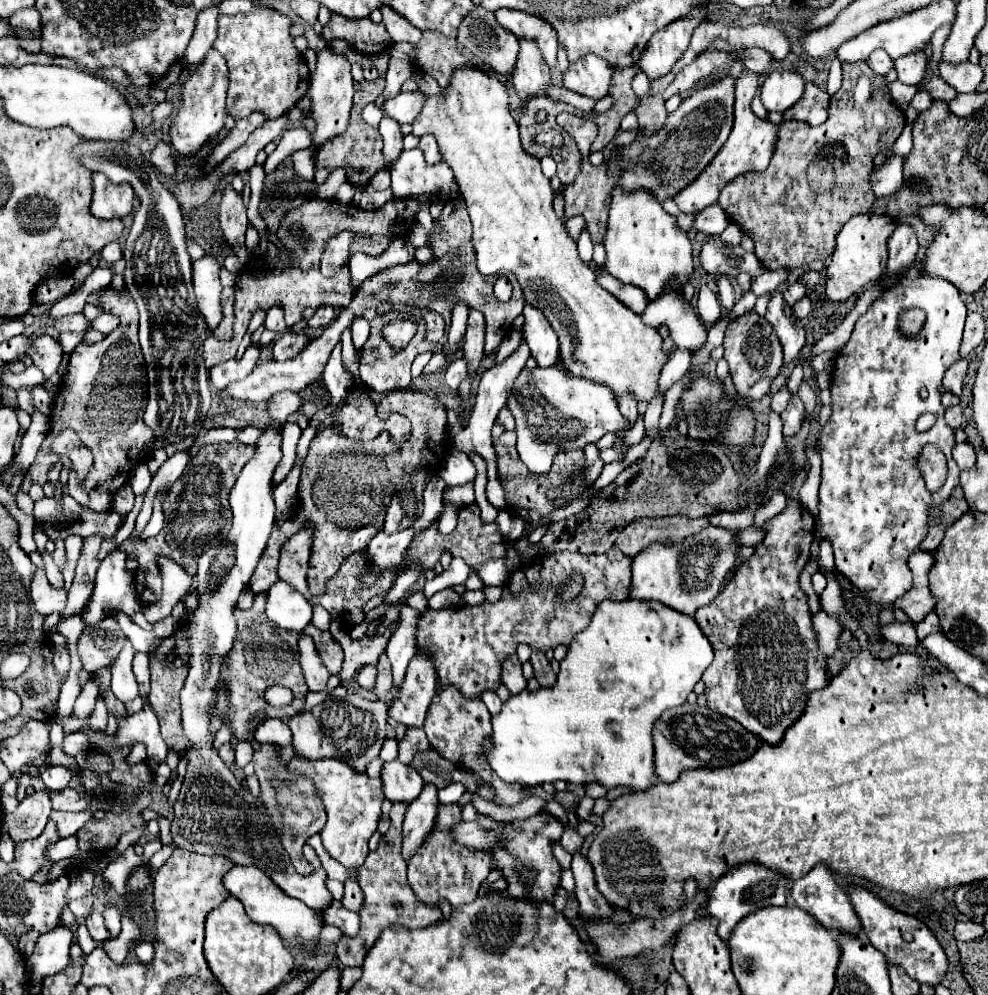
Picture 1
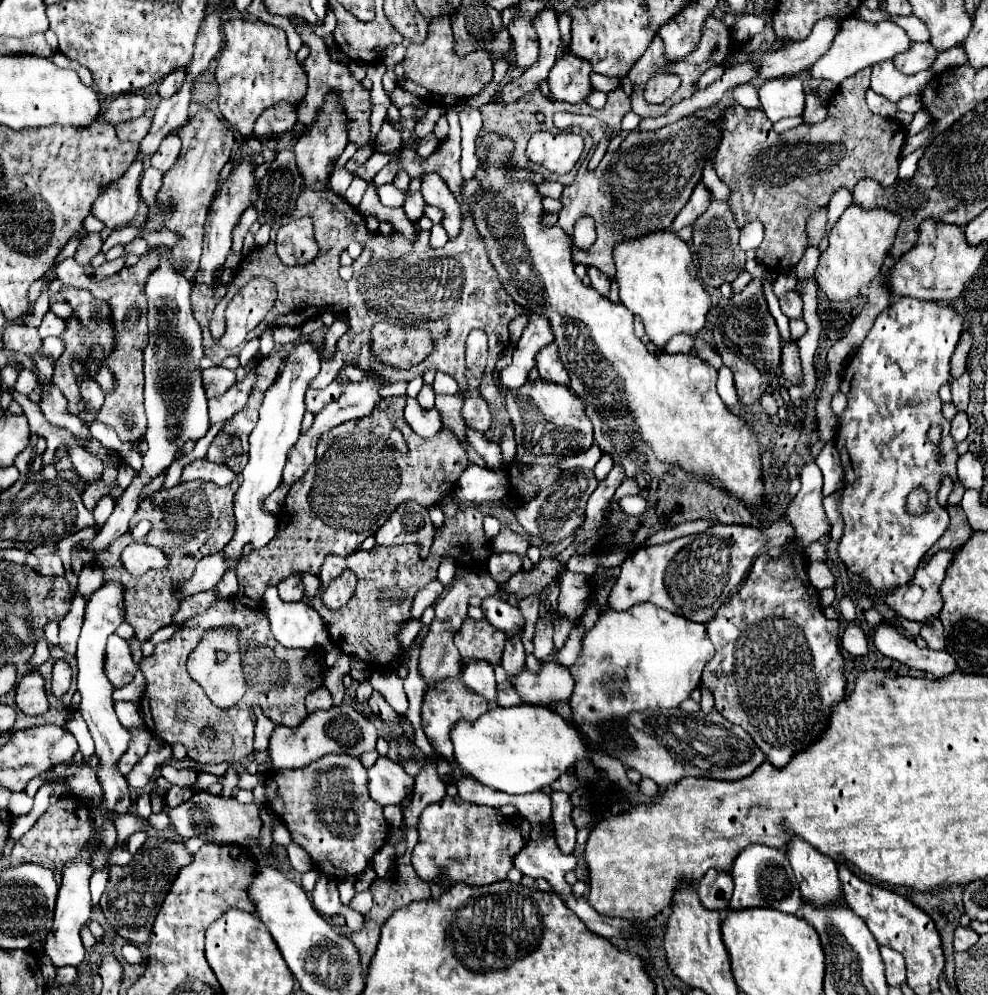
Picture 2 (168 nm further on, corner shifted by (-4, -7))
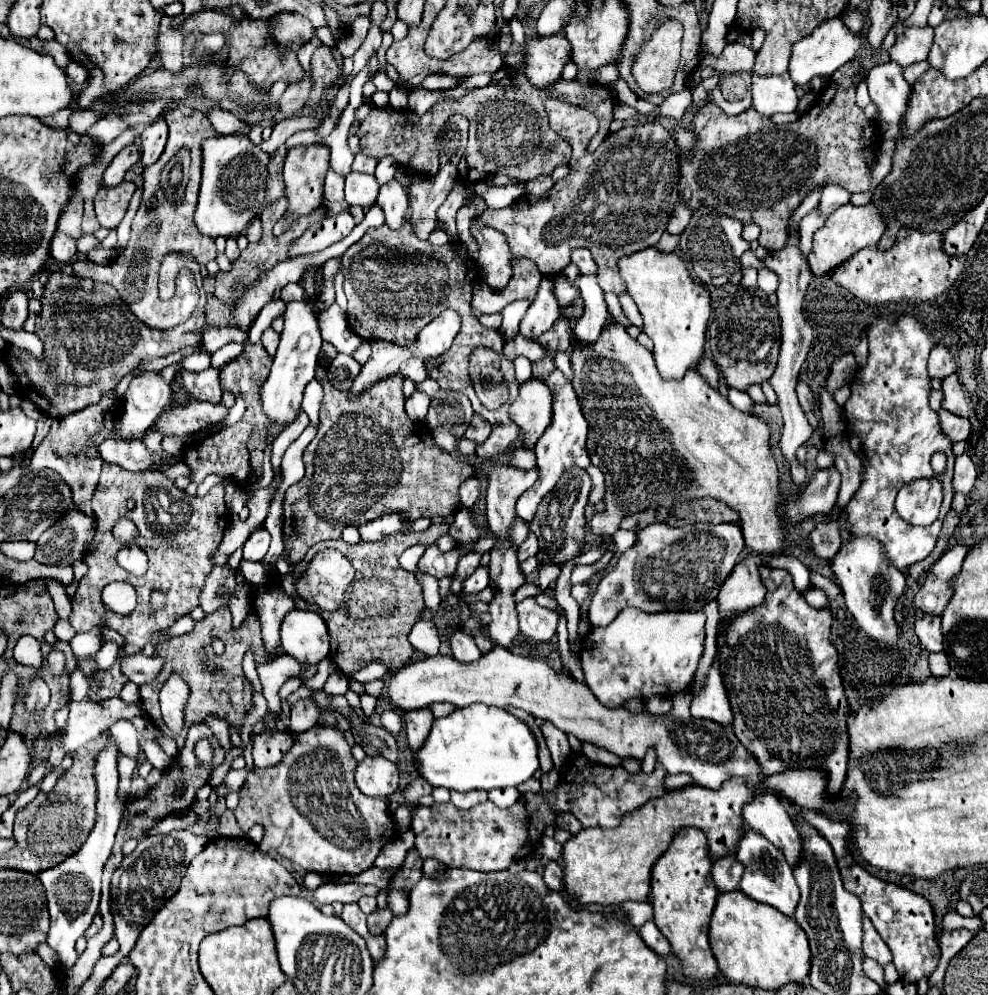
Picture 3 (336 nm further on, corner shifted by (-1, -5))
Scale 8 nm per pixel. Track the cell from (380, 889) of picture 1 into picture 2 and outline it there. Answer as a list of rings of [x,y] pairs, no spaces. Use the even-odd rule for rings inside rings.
[[[406,829],[406,853],[402,857],[398,857],[398,861],[392,861],[392,867],[390,867],[390,871],[384,877],[378,877],[376,875],[376,879],[372,881],[370,891],[372,891],[372,897],[374,897],[374,905],[364,915],[364,927],[360,931],[350,931],[348,925],[342,925],[340,927],[340,935],[344,935],[346,939],[350,939],[356,945],[358,953],[360,953],[362,971],[368,969],[368,963],[370,963],[370,959],[372,959],[372,955],[376,951],[376,945],[378,945],[380,927],[386,923],[386,919],[394,911],[398,911],[402,907],[408,907],[414,901],[428,901],[430,899],[430,887],[428,887],[428,883],[420,881],[420,877],[416,875],[416,871],[412,869],[412,863],[410,863],[410,853],[412,853],[416,841],[418,841],[418,831],[416,829]]]

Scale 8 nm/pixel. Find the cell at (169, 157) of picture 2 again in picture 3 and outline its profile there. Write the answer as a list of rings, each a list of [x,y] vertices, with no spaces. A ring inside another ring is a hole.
[[[157,119],[155,123],[147,125],[139,139],[141,163],[151,165],[153,161],[157,161],[157,157],[161,157],[165,149],[165,141],[167,141],[167,125],[163,119]]]

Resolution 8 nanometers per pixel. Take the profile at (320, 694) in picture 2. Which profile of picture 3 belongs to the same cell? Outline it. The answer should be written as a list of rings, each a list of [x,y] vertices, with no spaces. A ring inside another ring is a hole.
[[[299,699],[299,701],[291,707],[289,729],[291,729],[291,731],[299,731],[299,733],[303,733],[303,731],[315,727],[319,717],[321,717],[319,707],[317,707],[311,699]]]

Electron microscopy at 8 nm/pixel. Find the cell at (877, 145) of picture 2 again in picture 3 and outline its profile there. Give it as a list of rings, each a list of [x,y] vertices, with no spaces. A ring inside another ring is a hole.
[[[853,61],[837,69],[837,73],[833,73],[833,77],[829,79],[827,87],[821,89],[811,109],[795,123],[787,125],[775,125],[769,117],[761,117],[753,107],[735,117],[727,117],[723,109],[705,103],[693,115],[693,121],[687,127],[695,133],[697,143],[689,157],[679,155],[679,195],[689,205],[689,209],[697,211],[701,205],[705,205],[741,223],[755,223],[761,227],[759,245],[767,247],[769,251],[777,251],[787,241],[789,217],[815,187],[835,183],[847,191],[867,191],[871,183],[873,153],[863,153],[861,133],[867,125],[873,123],[855,103],[855,87],[851,85],[851,77],[859,69],[861,65]]]

